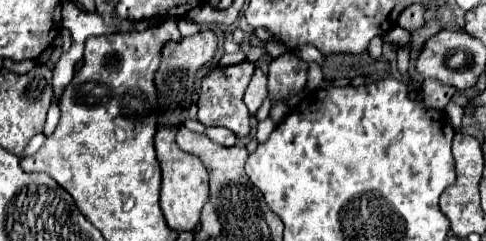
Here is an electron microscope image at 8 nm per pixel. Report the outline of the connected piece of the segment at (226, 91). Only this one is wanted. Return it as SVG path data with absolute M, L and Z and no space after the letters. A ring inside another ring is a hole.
M244 60L240 64L232 64L232 66L216 66L212 68L204 78L202 78L202 88L200 88L200 98L198 98L198 120L204 126L226 126L230 130L236 132L236 136L246 136L250 130L250 112L246 108L246 104L242 102L244 90L254 74L254 64ZM224 106L236 106L240 108L240 112L228 110Z

